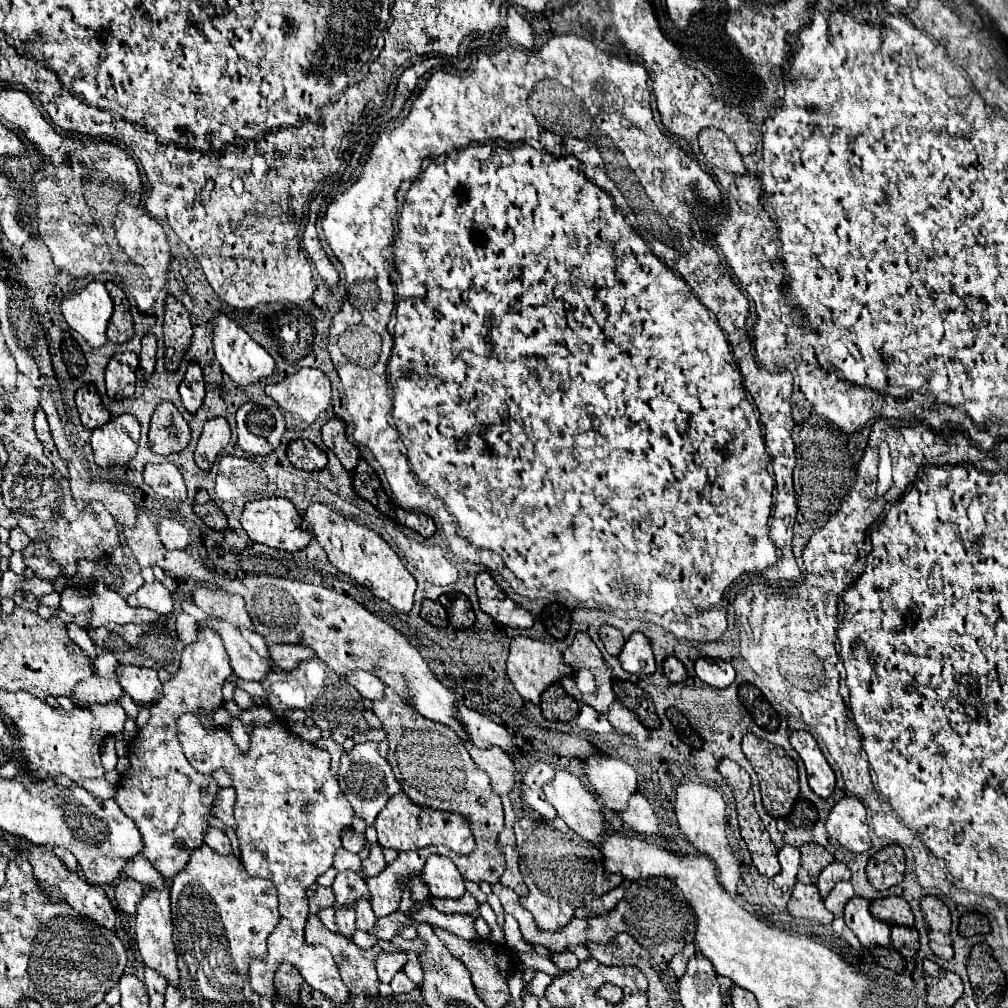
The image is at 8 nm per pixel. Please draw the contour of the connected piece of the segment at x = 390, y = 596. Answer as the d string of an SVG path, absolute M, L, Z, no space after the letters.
M312 503L304 513L304 521L310 525L320 547L326 551L330 563L338 571L350 575L352 579L368 587L376 597L388 601L398 611L412 609L416 581L408 573L408 569L402 565L398 555L392 551L392 547L376 531L346 519L344 515L332 511L328 505L322 505L322 503Z

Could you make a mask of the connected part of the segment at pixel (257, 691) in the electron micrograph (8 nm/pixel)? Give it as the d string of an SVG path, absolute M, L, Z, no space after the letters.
M230 677L238 687L242 687L242 689L246 689L252 697L260 697L260 699L266 699L266 689L264 689L264 685L260 683L260 681L250 681L250 683L246 683L246 681L242 681L242 679L238 679L238 677Z

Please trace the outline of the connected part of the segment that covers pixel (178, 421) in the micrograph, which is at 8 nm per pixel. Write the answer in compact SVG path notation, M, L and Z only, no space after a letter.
M164 401L156 407L150 423L150 449L156 455L170 455L182 451L190 441L190 427L178 409Z

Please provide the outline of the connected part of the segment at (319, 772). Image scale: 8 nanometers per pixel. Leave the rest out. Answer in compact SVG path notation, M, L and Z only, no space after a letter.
M188 713L180 715L180 719L176 721L176 729L178 729L178 739L184 747L184 755L198 773L212 773L216 769L224 769L230 775L232 787L236 791L234 819L236 819L236 837L240 843L240 861L242 861L244 869L248 871L248 875L270 879L274 883L274 887L278 889L280 923L268 937L266 959L256 961L258 967L250 967L250 971L248 971L252 991L256 991L260 997L268 995L268 999L272 999L274 997L272 995L274 971L278 969L280 963L290 963L302 973L302 977L306 979L308 985L312 985L314 989L324 993L332 1003L336 1003L336 1005L350 1003L350 993L338 975L338 967L336 967L330 951L326 947L318 947L318 951L314 951L314 947L306 945L306 941L304 941L304 925L306 925L306 917L308 917L306 889L312 883L316 883L316 879L324 871L328 871L332 867L334 851L342 847L340 833L344 827L352 825L352 817L354 817L354 811L352 811L348 799L340 791L338 779L332 777L328 771L330 769L330 753L326 749L318 749L312 741L304 741L298 735L294 735L288 729L288 725L280 719L264 725L264 727L254 727L250 733L250 749L246 753L242 753L236 747L236 743L232 741L228 731L224 731L222 727L212 727L212 731L208 731L200 723L200 719L196 719L196 715L188 715Z

